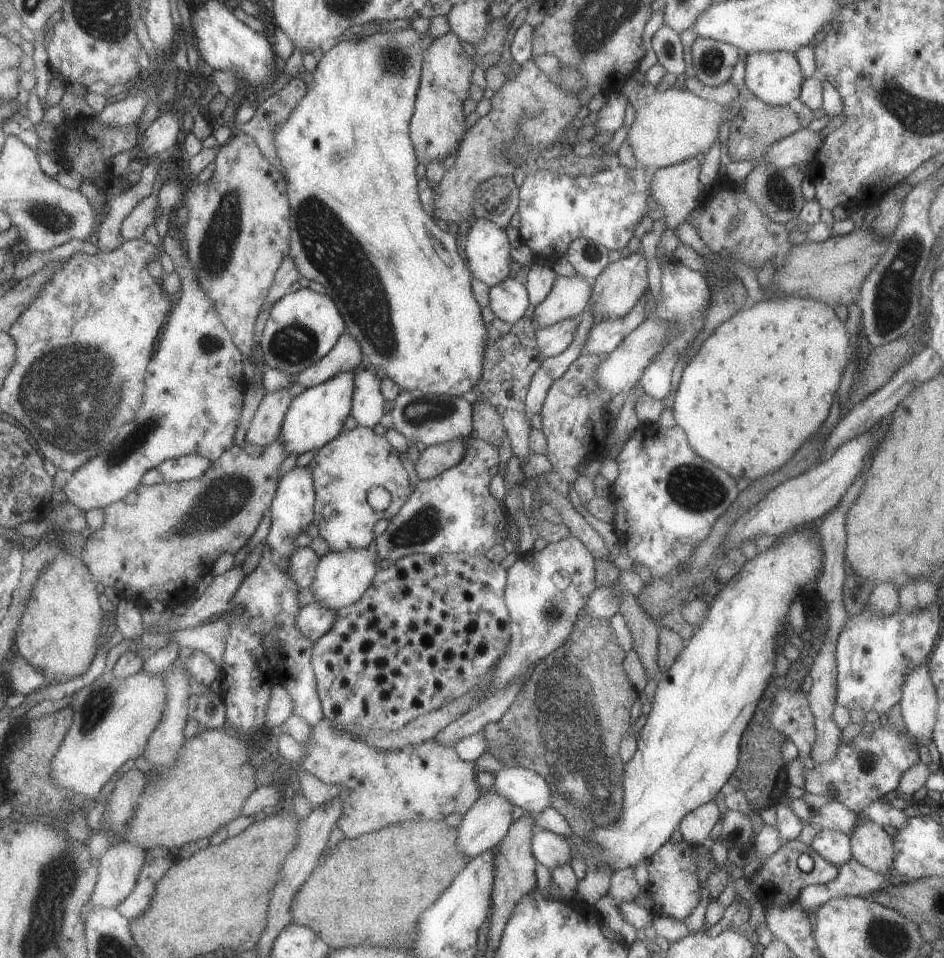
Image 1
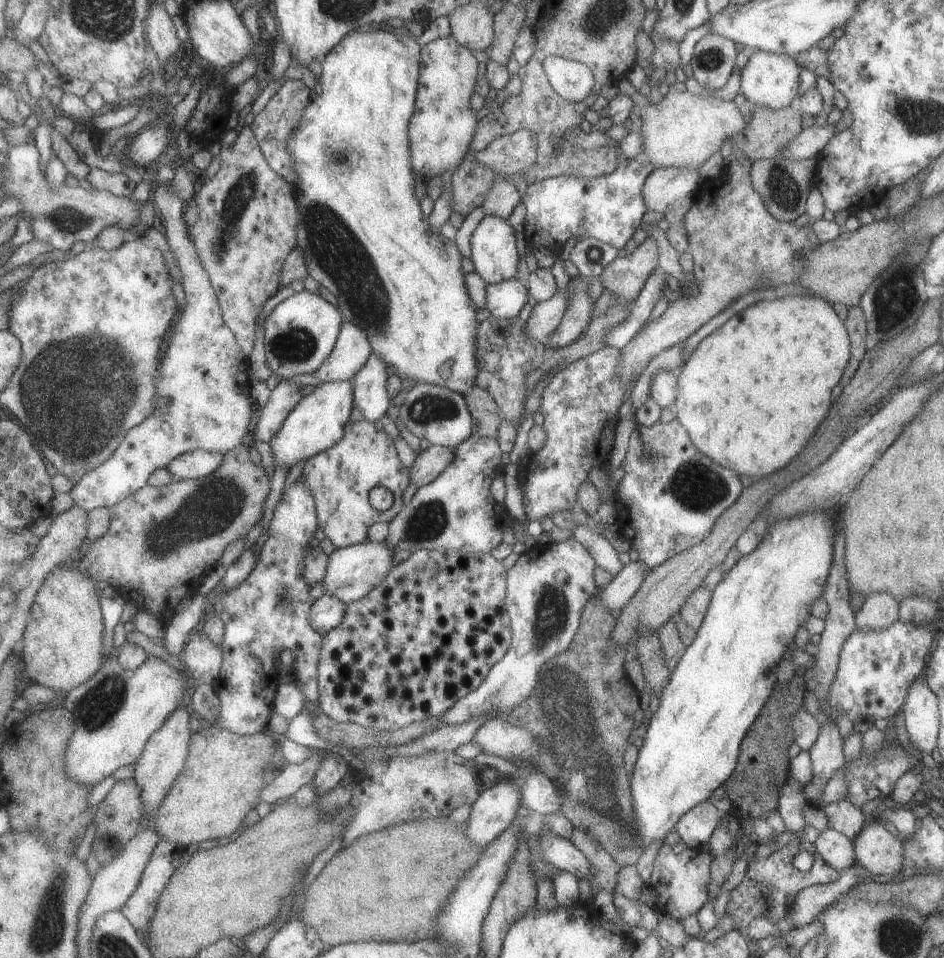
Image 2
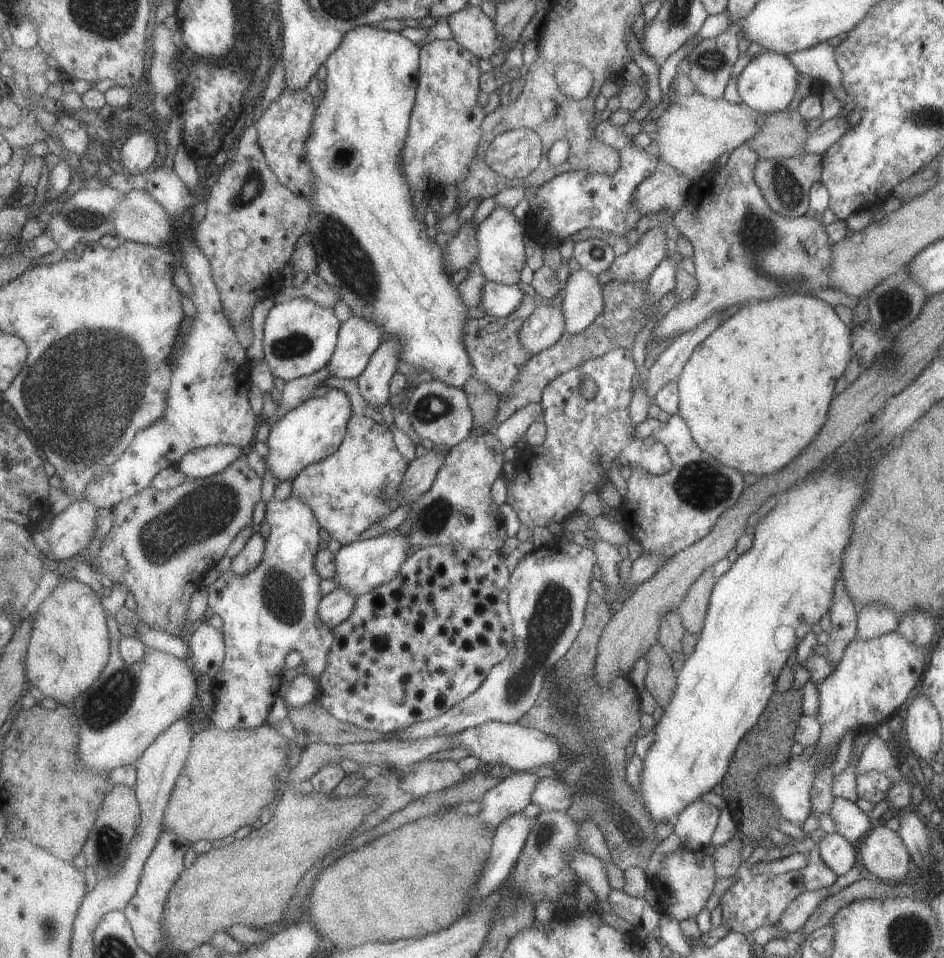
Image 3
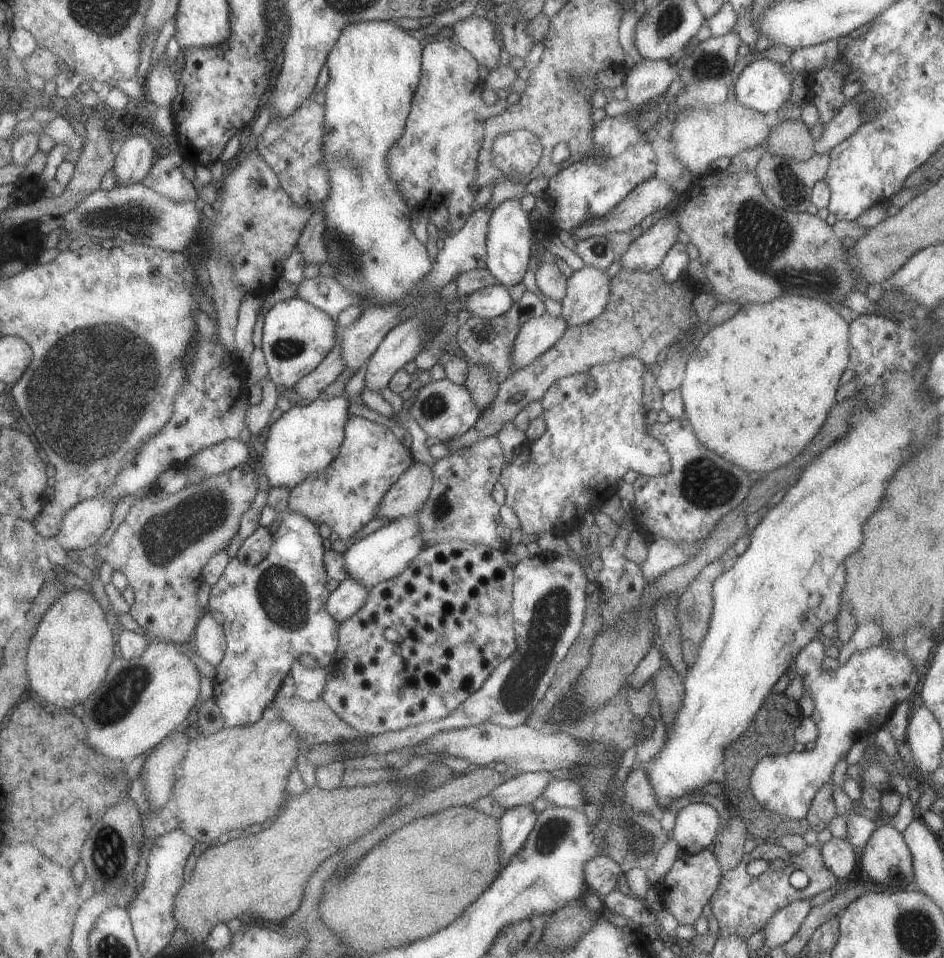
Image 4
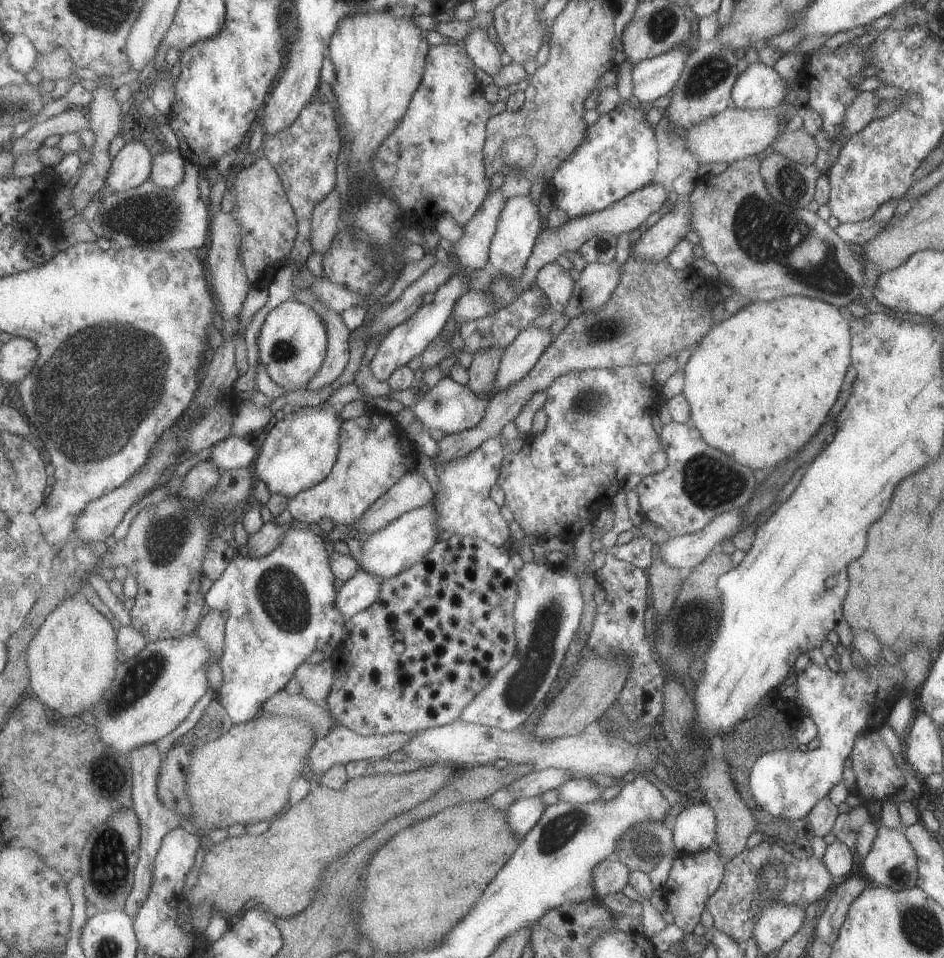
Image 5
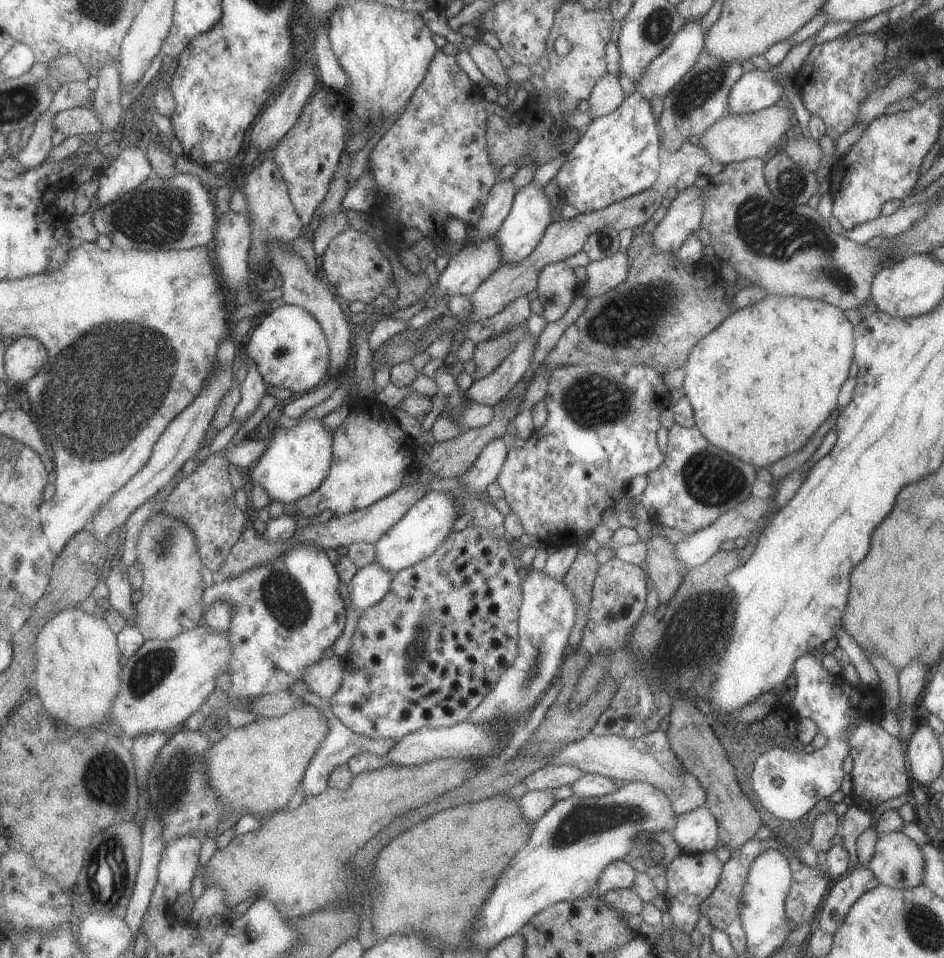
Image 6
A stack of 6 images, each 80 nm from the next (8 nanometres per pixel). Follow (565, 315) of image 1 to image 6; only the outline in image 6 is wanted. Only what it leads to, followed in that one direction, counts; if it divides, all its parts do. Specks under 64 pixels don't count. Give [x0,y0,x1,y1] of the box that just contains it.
[464,332,537,407]

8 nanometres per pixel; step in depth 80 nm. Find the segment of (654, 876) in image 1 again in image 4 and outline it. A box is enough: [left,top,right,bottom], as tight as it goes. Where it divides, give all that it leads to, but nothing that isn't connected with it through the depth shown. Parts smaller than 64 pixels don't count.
[655,848,722,925]

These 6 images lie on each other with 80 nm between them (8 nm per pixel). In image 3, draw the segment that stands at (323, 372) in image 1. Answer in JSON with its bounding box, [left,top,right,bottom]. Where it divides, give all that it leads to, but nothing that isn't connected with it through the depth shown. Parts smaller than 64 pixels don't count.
[325,318,381,379]

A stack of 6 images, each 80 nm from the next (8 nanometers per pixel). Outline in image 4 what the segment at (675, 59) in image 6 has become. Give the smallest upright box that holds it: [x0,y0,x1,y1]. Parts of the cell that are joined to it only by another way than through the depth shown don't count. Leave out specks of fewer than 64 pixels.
[625,59,679,106]

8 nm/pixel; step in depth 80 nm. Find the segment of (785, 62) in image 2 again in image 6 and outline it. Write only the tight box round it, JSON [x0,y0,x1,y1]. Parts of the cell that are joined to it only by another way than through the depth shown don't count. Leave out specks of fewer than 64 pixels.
[726,70,782,113]

